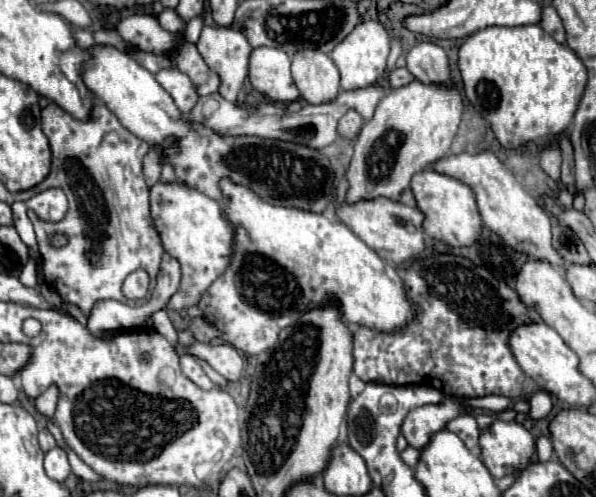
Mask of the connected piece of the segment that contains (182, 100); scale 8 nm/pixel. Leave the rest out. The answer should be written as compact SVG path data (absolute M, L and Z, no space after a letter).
M163 69L155 77L157 77L157 83L173 97L177 109L181 109L181 113L187 115L199 99L189 77L179 69Z

